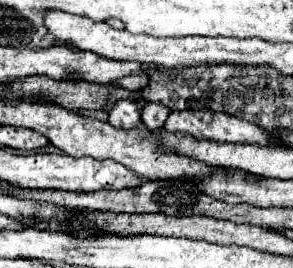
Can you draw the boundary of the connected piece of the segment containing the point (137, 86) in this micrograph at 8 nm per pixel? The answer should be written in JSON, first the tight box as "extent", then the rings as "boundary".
{"extent":[112,74,149,92],"boundary":[[[134,74],[123,77],[118,81],[112,82],[115,87],[123,87],[126,90],[132,90],[132,92],[138,92],[142,90],[149,82],[147,74],[140,74],[140,76],[134,76]]]}

